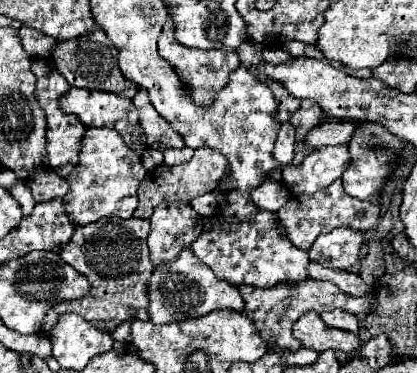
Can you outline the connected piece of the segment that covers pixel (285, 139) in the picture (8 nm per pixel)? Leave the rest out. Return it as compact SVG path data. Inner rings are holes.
M284 122L280 126L278 140L274 146L274 160L280 166L286 166L286 164L290 164L292 158L294 158L294 128L290 126L290 122Z

